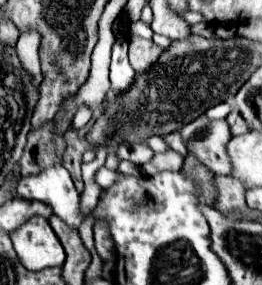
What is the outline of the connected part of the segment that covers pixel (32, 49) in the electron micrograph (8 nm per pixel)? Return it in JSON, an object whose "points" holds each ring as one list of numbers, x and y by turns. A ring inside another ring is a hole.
{"points":[[24,31,16,45,16,49,20,53,20,61,24,63,24,71,28,71,28,75,32,75,36,89,40,87,40,81,42,81,38,45,40,45,40,35,36,31]]}

